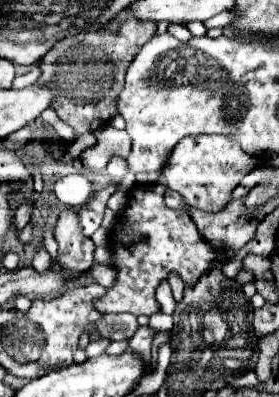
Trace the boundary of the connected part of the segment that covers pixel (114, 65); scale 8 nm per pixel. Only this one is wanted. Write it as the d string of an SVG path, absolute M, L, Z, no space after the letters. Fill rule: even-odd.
M130 16L120 24L118 32L106 32L106 30L78 32L72 38L66 38L64 42L58 42L48 50L48 54L40 62L42 74L36 80L36 84L38 86L44 84L46 88L50 88L54 92L50 106L56 110L60 120L64 120L74 130L72 140L62 140L62 142L52 140L50 146L54 150L64 150L82 132L92 132L92 130L104 128L118 114L118 96L120 96L120 90L124 88L126 70L132 64L138 50L154 34L156 34L156 22L138 20L138 18ZM66 60L72 60L72 62L68 62L68 68L66 68ZM118 74L122 74L122 76L118 76Z

